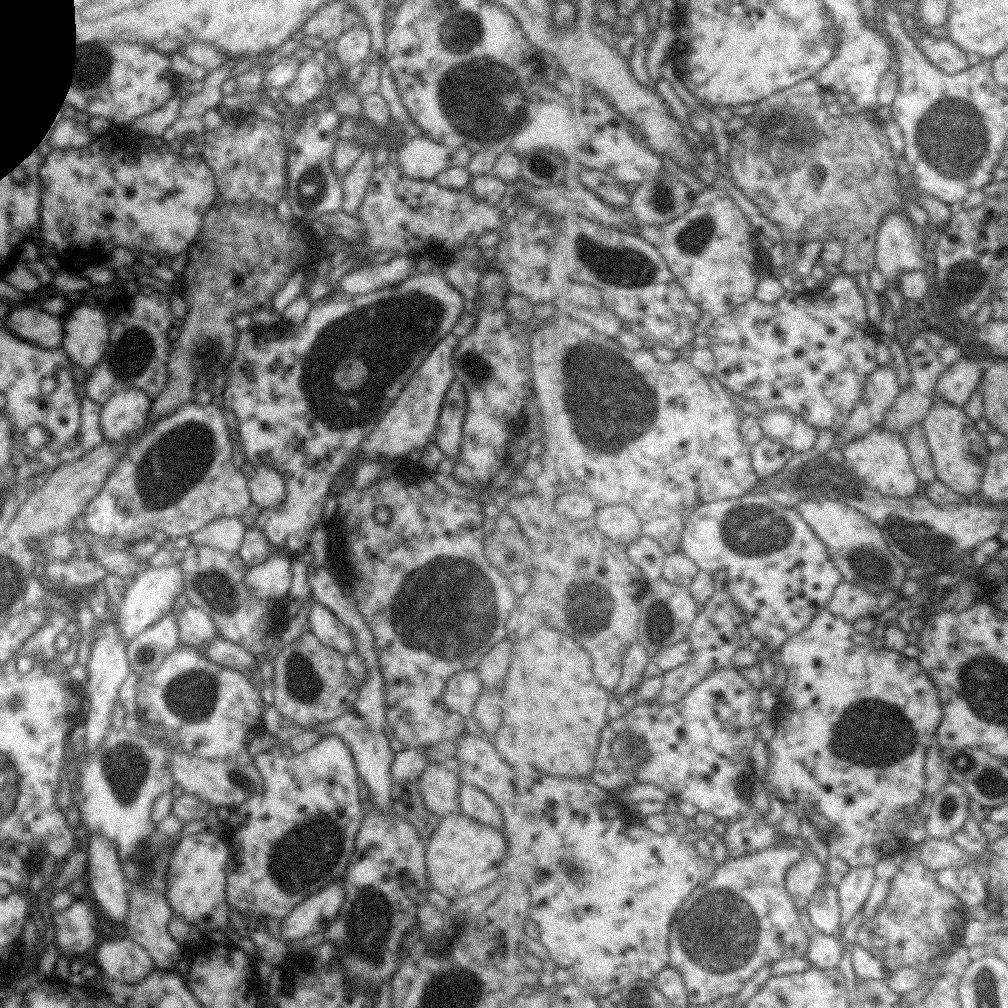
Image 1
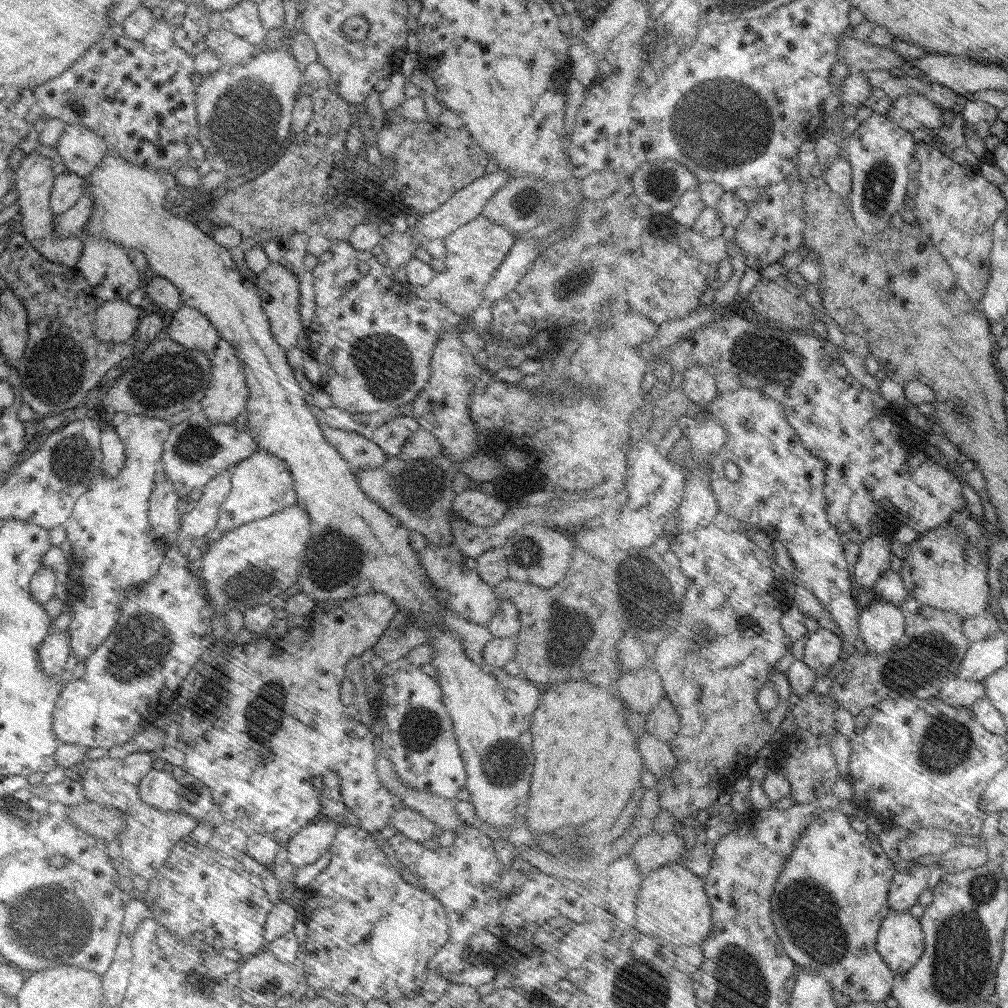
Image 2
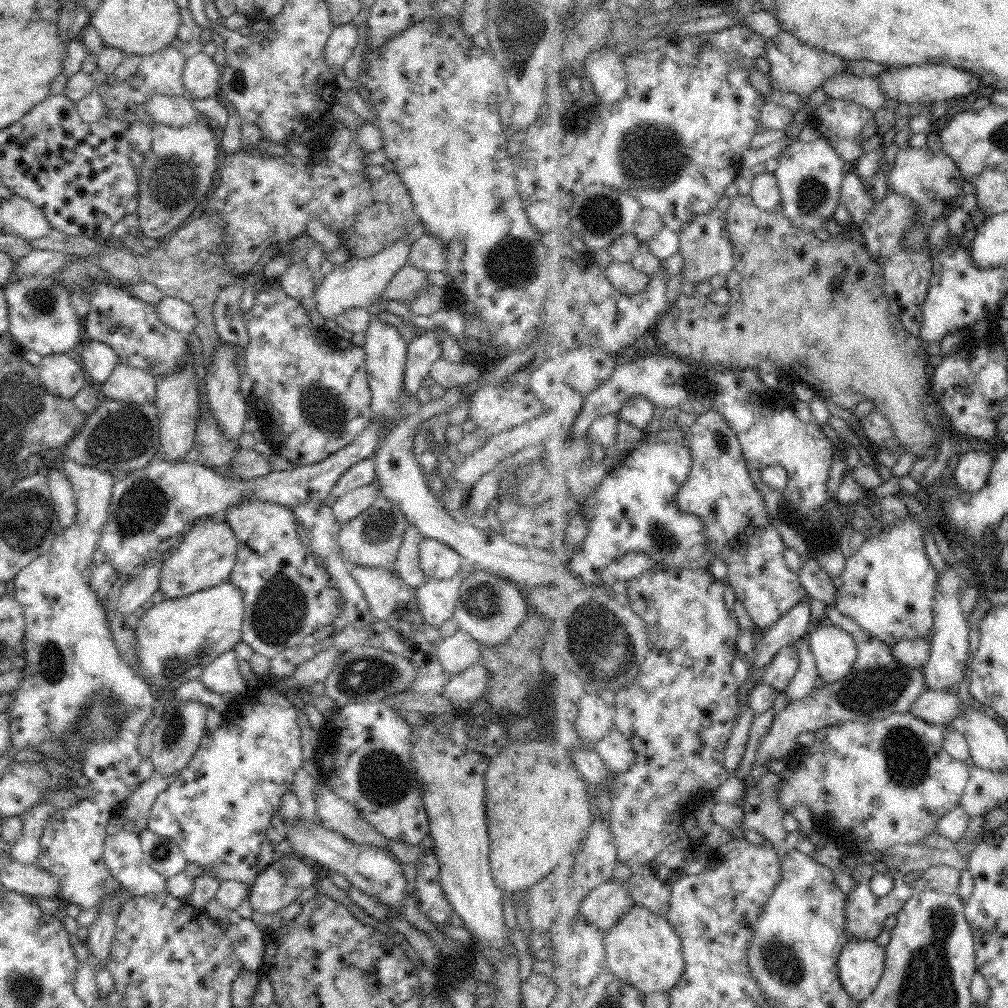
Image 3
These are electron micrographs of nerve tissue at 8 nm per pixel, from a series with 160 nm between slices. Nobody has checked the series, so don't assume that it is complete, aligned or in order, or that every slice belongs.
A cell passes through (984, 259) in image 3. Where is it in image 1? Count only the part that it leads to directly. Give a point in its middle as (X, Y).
(68, 134)

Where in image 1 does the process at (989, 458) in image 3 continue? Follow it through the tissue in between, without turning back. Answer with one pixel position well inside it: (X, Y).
(123, 415)

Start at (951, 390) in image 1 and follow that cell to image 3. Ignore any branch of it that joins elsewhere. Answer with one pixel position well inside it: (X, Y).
(129, 386)

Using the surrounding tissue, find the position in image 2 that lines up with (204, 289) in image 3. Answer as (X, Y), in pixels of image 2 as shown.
(270, 235)

